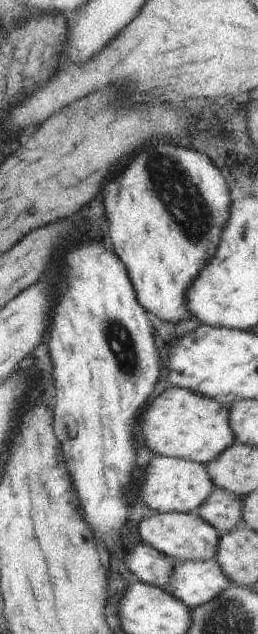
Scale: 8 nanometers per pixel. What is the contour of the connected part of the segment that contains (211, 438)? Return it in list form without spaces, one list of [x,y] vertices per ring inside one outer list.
[[[168,387],[149,403],[139,419],[141,440],[155,456],[169,456],[207,464],[217,459],[235,435],[229,427],[229,408],[185,388]]]

